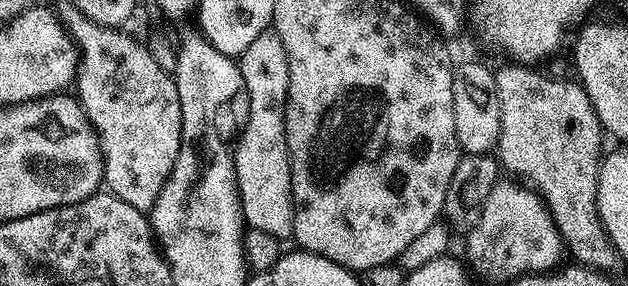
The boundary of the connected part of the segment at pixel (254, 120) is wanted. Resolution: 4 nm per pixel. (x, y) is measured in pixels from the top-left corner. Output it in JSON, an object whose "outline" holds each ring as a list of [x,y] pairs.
{"outline":[[[266,31],[250,43],[250,47],[238,58],[240,74],[244,80],[246,94],[246,120],[242,132],[234,145],[236,159],[236,186],[240,192],[240,209],[244,212],[245,222],[266,235],[281,239],[292,237],[294,211],[292,210],[292,164],[288,162],[286,131],[284,130],[284,104],[288,94],[288,64],[286,51],[280,42],[280,36],[274,31]]]}

